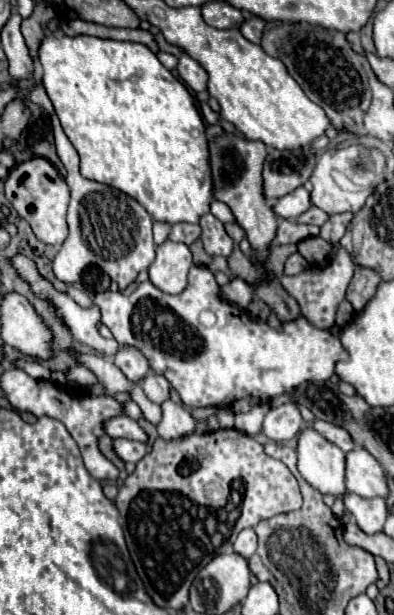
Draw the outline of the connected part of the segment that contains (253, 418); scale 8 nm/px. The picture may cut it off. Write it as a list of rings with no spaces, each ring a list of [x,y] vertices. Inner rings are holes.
[[[256,405],[248,413],[234,413],[234,427],[242,433],[256,435],[262,431],[262,419],[268,413],[270,405]]]

